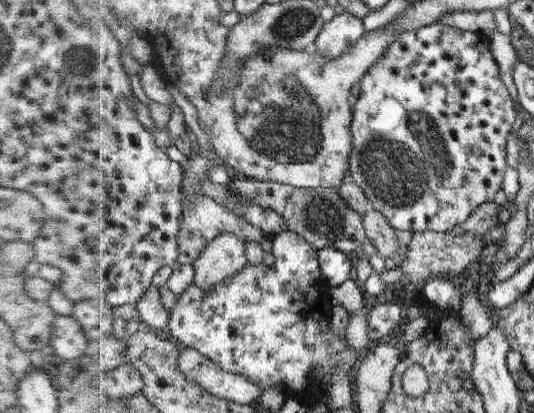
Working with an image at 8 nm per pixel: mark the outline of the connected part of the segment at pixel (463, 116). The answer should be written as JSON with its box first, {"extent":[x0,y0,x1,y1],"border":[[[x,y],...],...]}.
{"extent":[350,23,515,233],"border":[[[433,23],[414,31],[403,31],[399,33],[394,41],[387,47],[387,50],[367,69],[360,82],[360,94],[356,105],[352,107],[352,121],[350,131],[352,134],[352,155],[350,166],[353,181],[365,192],[369,201],[369,207],[377,210],[387,218],[390,226],[401,231],[412,233],[432,232],[453,232],[467,221],[481,204],[495,198],[495,194],[501,188],[503,172],[505,172],[505,144],[509,138],[509,132],[513,128],[515,110],[513,100],[507,92],[507,87],[499,78],[499,65],[489,50],[489,42],[482,32],[469,32],[445,26],[443,23]]]}

